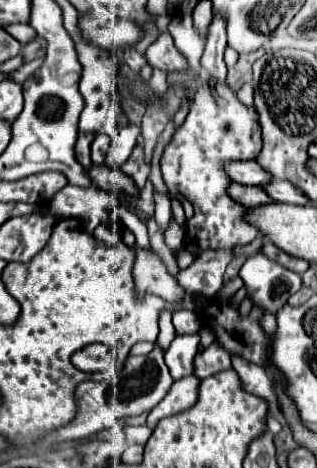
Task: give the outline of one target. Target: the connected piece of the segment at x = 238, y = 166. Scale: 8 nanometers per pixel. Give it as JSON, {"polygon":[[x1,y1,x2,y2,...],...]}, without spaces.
{"polygon":[[250,161,250,163,230,163,230,177,236,181,236,183,242,183,242,185,268,185,272,181,272,175,260,167,256,161]]}

